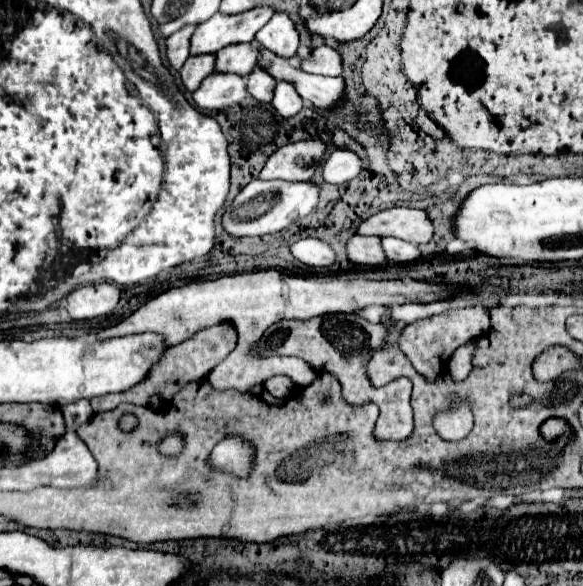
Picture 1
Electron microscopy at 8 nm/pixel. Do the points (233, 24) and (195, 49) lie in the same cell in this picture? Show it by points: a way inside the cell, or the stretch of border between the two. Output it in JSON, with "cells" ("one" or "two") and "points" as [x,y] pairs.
{"cells":"one","points":[[216,33]]}

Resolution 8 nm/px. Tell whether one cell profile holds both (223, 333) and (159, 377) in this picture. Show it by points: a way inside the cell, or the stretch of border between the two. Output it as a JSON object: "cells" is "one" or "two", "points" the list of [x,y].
{"cells":"one","points":[[171,358]]}

